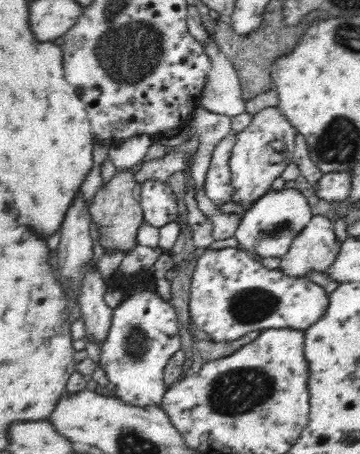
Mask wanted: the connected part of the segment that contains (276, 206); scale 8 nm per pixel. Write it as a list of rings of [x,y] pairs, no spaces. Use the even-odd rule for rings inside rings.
[[[270,188],[263,193],[254,203],[250,203],[247,210],[240,217],[235,237],[240,242],[240,248],[250,253],[264,256],[284,256],[290,249],[293,237],[310,223],[314,213],[310,207],[308,197],[300,189]]]

